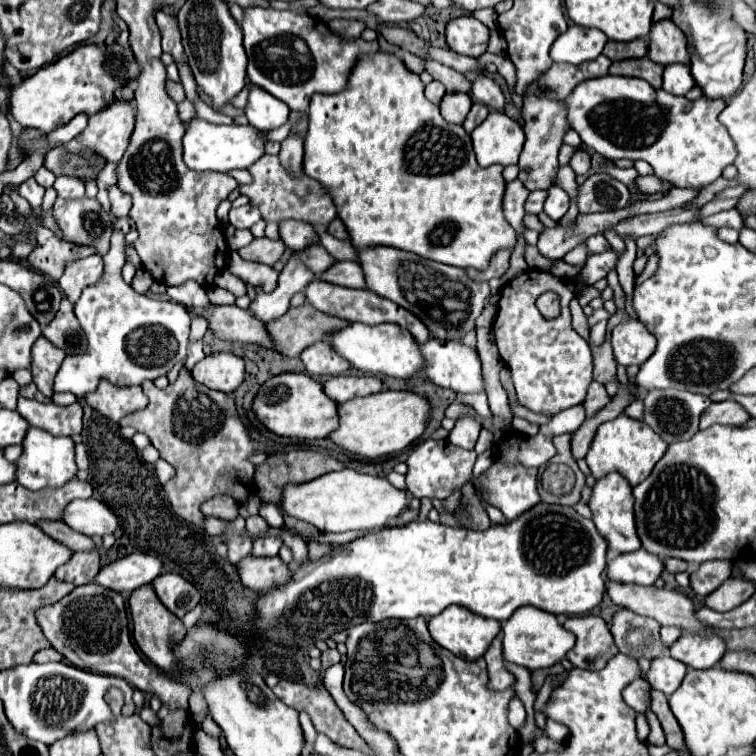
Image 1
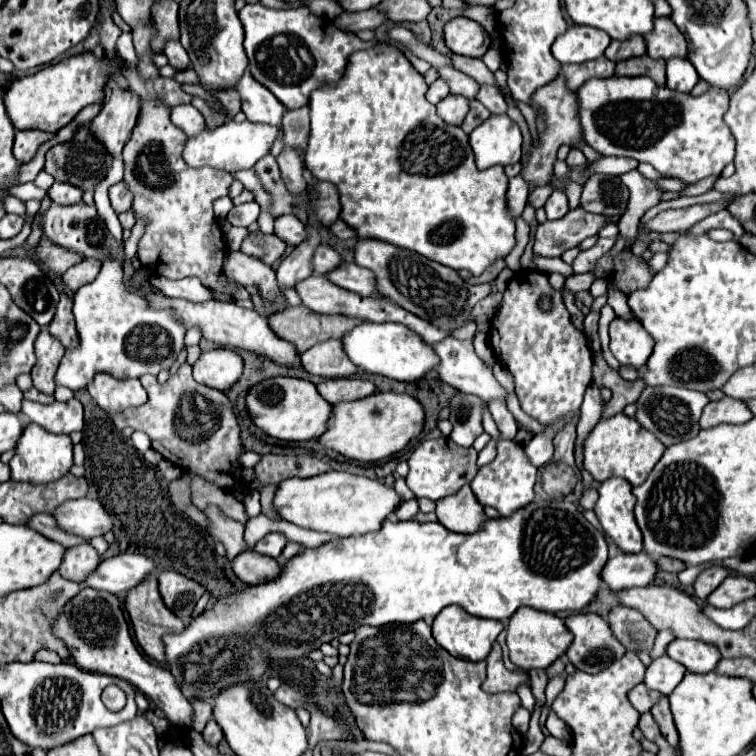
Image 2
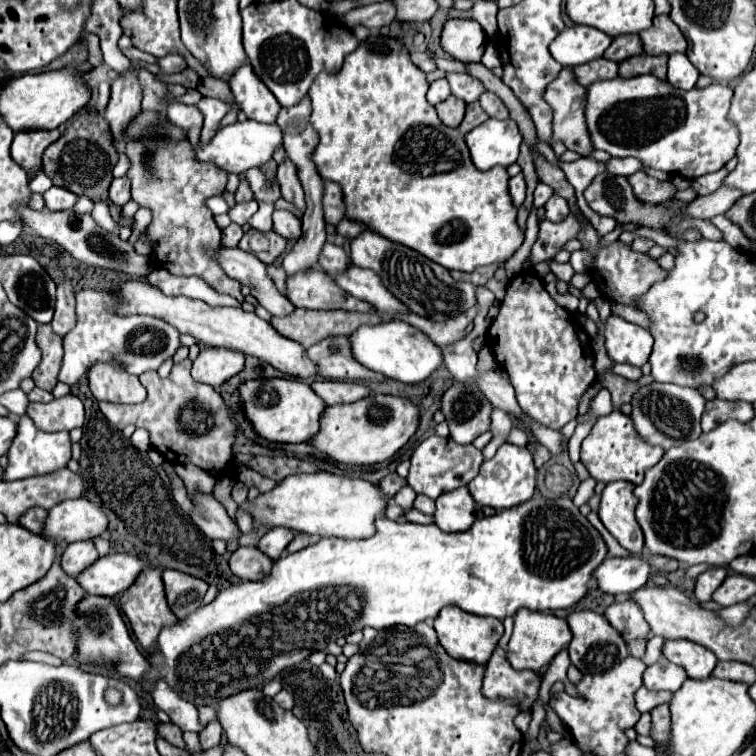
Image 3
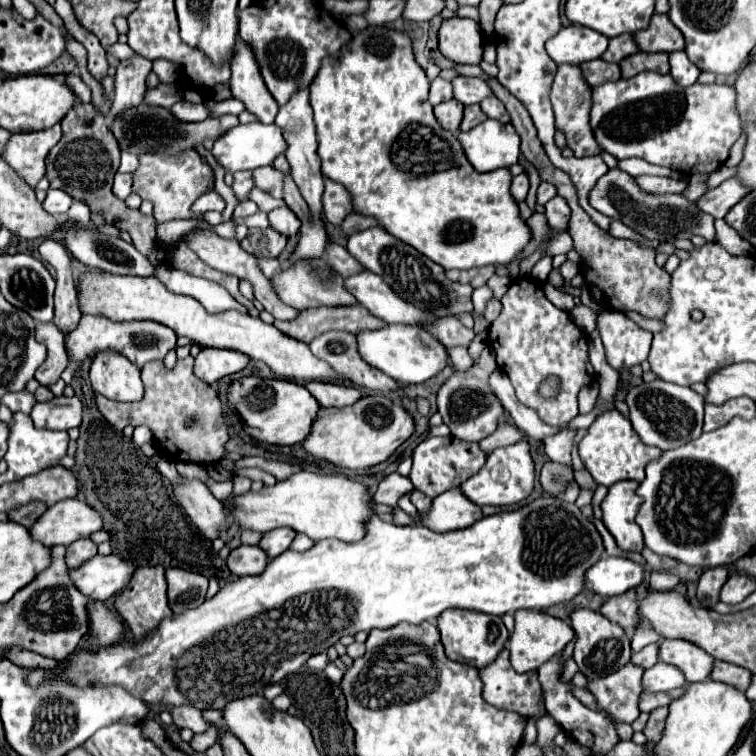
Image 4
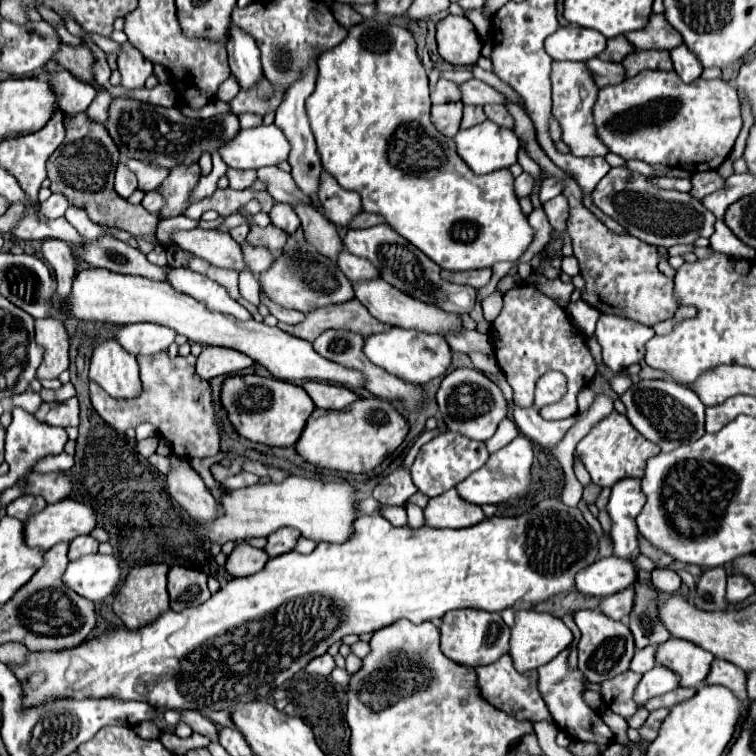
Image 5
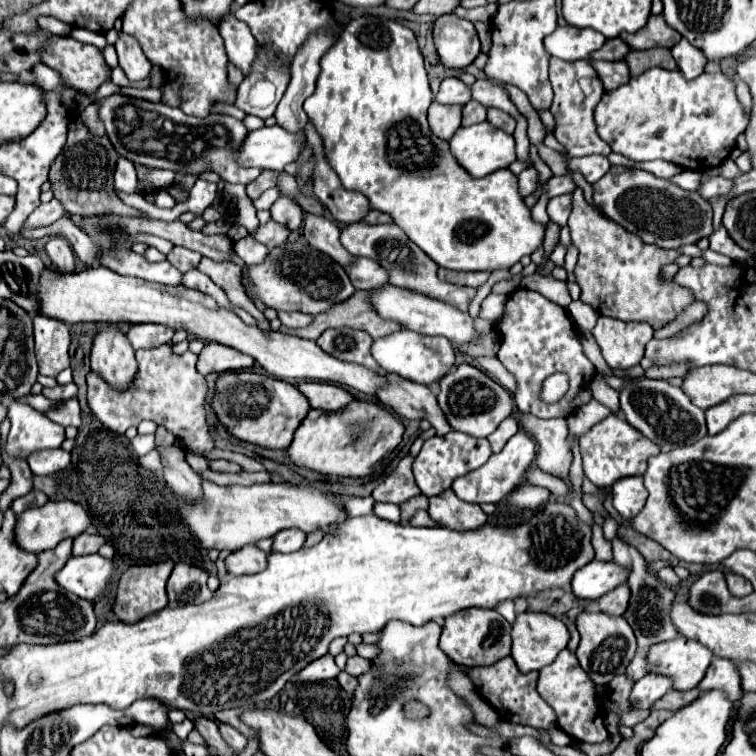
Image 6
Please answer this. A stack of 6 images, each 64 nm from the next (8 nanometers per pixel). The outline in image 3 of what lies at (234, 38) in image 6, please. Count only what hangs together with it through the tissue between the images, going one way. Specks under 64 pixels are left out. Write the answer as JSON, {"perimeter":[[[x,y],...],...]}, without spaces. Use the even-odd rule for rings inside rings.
{"perimeter":[[[244,62],[244,68],[240,68],[236,76],[232,76],[230,90],[248,118],[266,124],[276,122],[276,116],[282,106],[266,88],[266,84],[254,74],[250,62]]]}

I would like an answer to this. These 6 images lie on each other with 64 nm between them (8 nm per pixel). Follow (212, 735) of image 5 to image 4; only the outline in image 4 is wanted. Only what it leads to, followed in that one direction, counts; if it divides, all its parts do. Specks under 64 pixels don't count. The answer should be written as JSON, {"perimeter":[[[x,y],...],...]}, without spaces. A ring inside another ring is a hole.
{"perimeter":[[[170,706],[168,710],[174,716],[174,724],[178,728],[190,728],[192,732],[204,732],[210,728],[210,724],[202,718],[202,712],[196,708],[190,708],[190,706],[174,708],[174,706]]]}

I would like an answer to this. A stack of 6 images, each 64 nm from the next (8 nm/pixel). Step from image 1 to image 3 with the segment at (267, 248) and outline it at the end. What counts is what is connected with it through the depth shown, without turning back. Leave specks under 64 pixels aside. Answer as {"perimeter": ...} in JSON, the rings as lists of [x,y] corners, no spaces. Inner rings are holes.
{"perimeter":[[[248,230],[240,244],[242,250],[256,254],[256,258],[260,258],[264,264],[272,264],[286,248],[286,240],[276,234],[276,232],[258,232],[258,230]]]}

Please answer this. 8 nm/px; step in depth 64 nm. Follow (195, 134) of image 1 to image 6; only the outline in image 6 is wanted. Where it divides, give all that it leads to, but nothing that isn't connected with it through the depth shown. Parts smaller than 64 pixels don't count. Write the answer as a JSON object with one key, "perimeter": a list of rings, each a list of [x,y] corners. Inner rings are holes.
{"perimeter":[[[278,124],[270,128],[264,126],[248,134],[248,138],[240,148],[238,164],[244,168],[256,166],[260,170],[282,172],[284,166],[300,158],[304,144],[306,144],[306,138],[302,132],[292,134]]]}

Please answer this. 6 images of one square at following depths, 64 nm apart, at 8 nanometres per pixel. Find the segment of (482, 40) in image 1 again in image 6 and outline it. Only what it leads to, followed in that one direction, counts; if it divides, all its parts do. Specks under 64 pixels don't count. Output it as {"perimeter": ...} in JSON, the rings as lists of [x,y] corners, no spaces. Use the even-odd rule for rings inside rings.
{"perimeter":[[[444,14],[434,22],[434,44],[440,62],[450,70],[462,70],[480,54],[480,40],[472,22],[456,14]]]}

